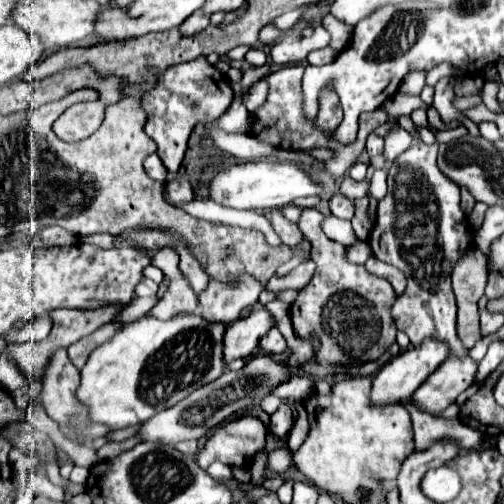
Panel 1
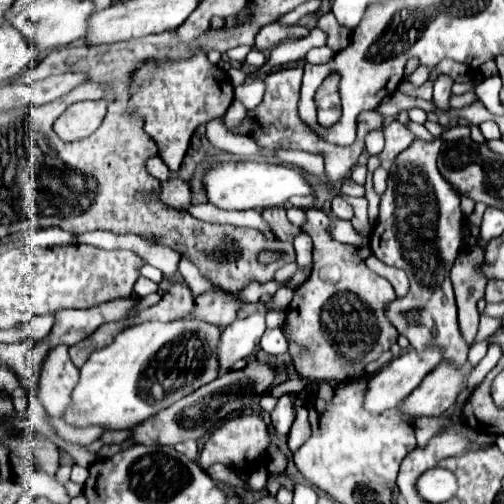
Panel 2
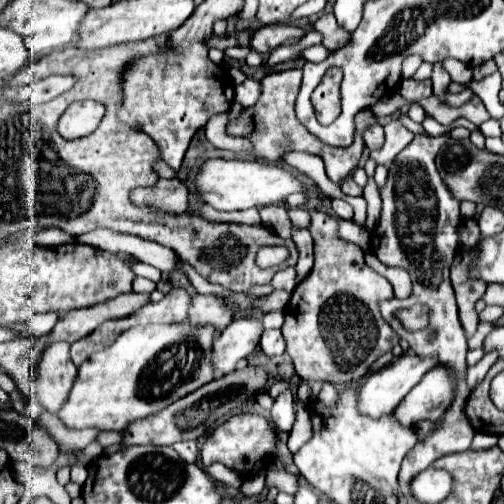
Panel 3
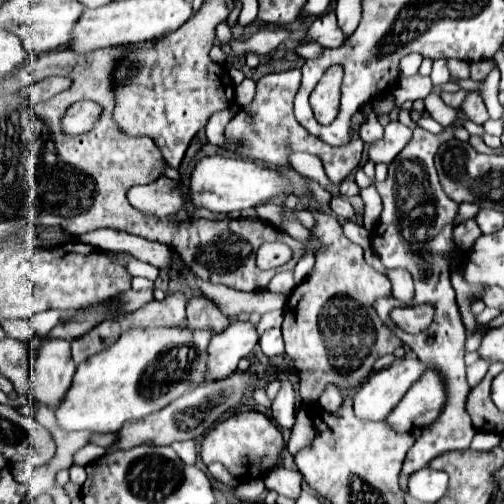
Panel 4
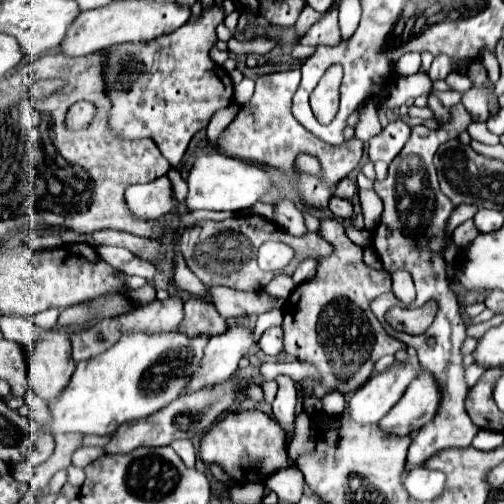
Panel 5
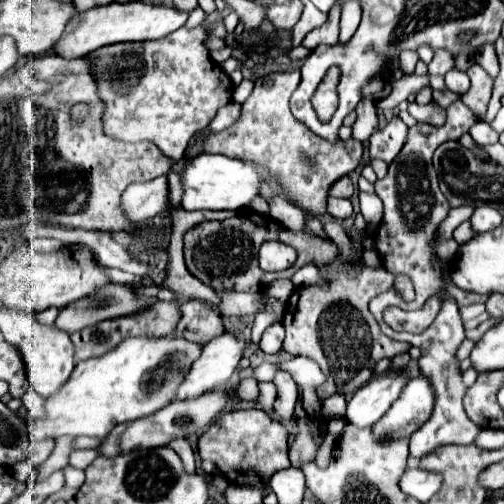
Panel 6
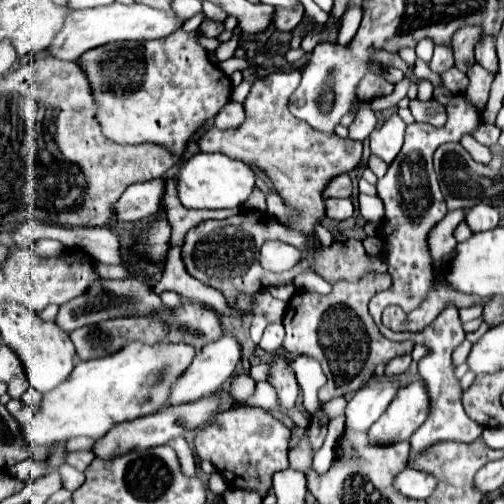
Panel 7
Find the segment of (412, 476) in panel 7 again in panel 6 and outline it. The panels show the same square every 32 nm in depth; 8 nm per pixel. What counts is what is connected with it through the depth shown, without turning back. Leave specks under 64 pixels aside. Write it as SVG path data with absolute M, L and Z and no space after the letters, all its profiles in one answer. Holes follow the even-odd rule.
M412 466L400 478L400 488L408 496L416 498L418 502L428 502L436 492L440 492L442 480L444 478L436 472L428 472L428 470L422 470L418 466Z

